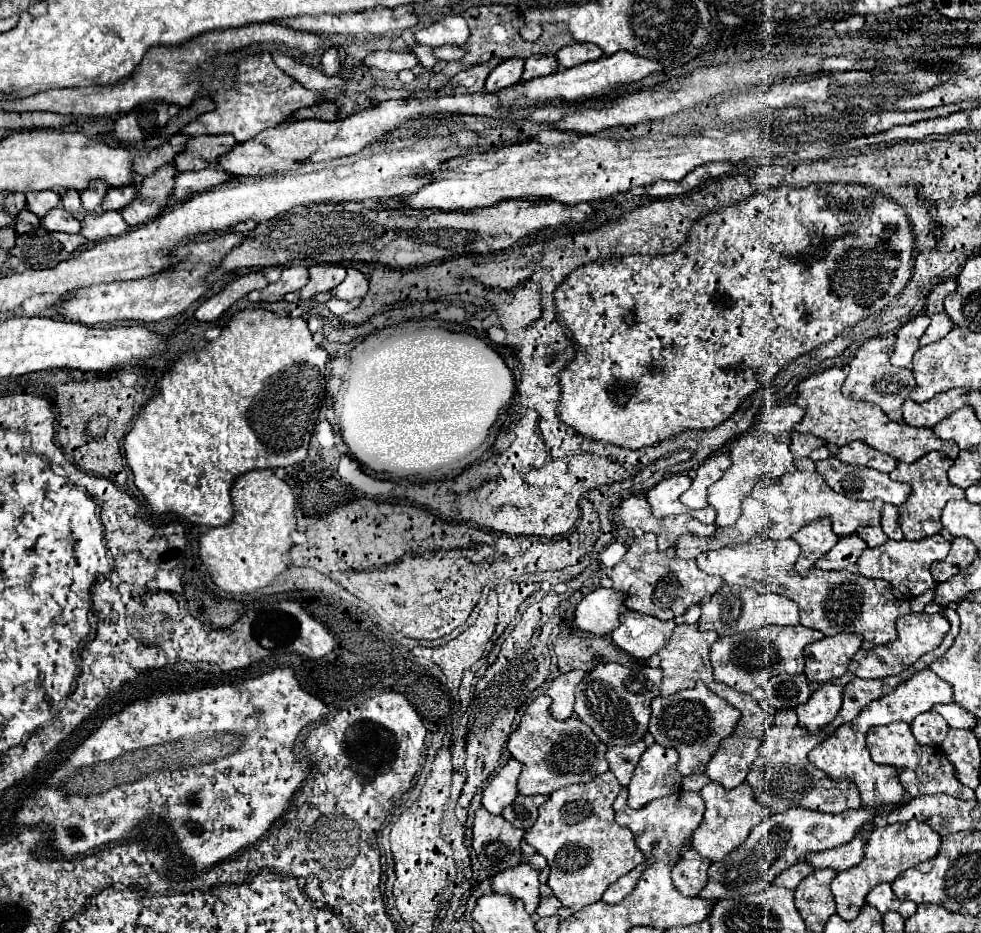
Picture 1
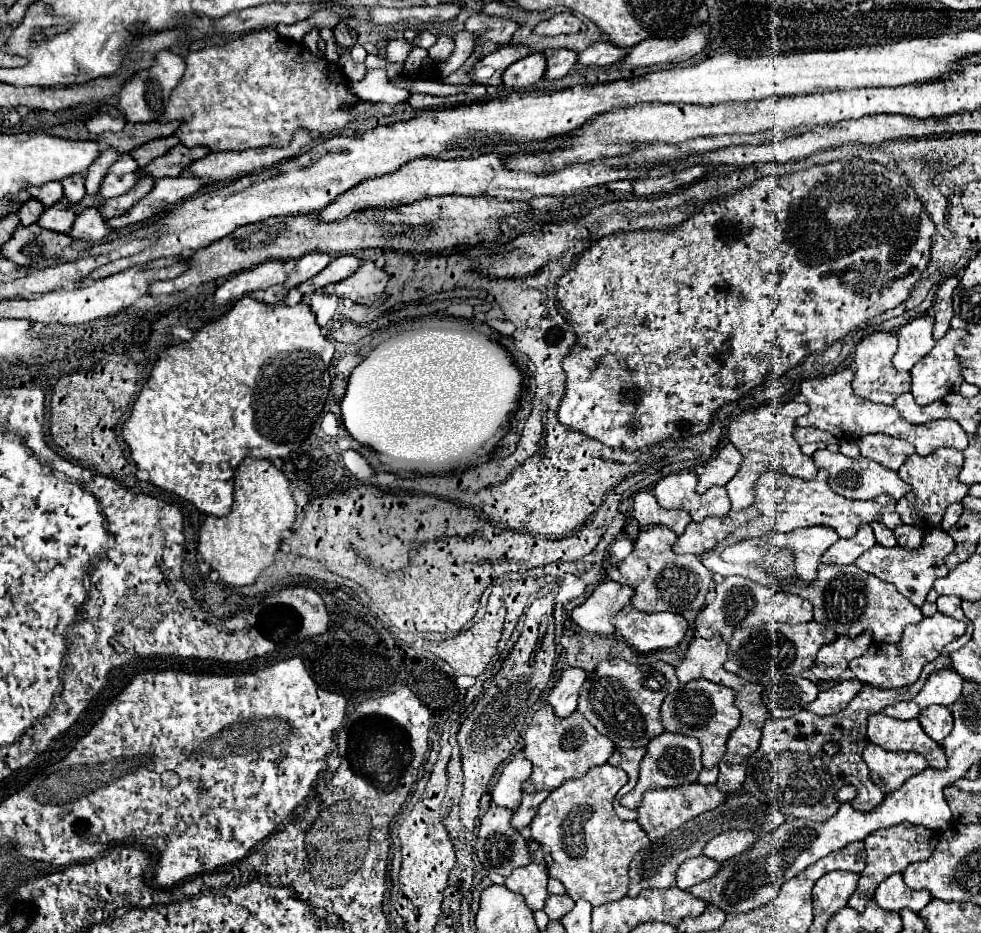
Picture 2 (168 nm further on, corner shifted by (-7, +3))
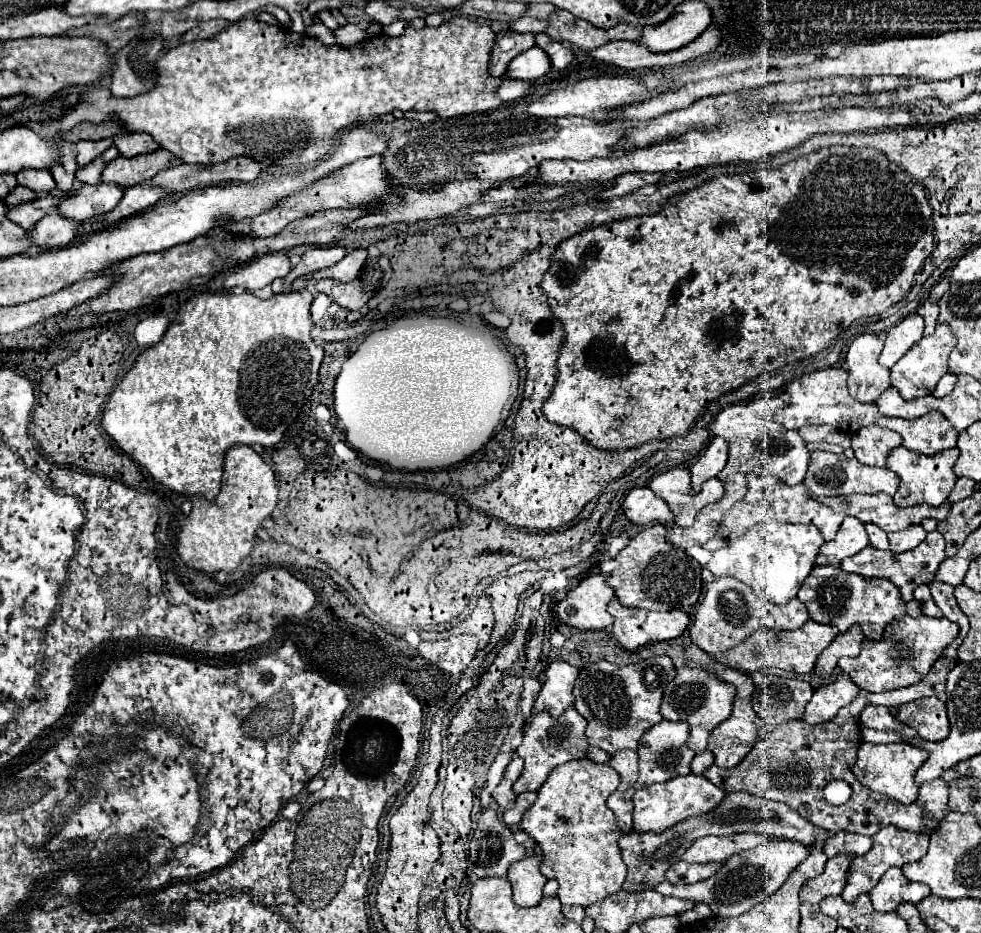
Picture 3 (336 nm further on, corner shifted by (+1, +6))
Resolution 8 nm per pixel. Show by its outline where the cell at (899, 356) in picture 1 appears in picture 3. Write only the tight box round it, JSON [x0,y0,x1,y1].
[879,313,923,369]

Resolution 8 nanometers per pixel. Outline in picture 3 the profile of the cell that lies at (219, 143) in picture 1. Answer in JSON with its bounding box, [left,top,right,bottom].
[101,149,181,189]

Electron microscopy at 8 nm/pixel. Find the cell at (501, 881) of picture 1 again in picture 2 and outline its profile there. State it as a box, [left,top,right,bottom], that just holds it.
[505,864,547,910]

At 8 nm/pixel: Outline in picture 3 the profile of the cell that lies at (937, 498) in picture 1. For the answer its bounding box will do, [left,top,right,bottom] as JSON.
[887,447,959,507]

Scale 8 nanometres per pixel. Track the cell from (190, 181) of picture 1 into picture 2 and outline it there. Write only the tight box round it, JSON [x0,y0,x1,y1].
[121,174,201,226]

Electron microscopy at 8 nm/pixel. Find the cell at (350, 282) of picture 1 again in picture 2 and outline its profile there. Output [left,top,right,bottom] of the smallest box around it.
[335,262,387,304]

